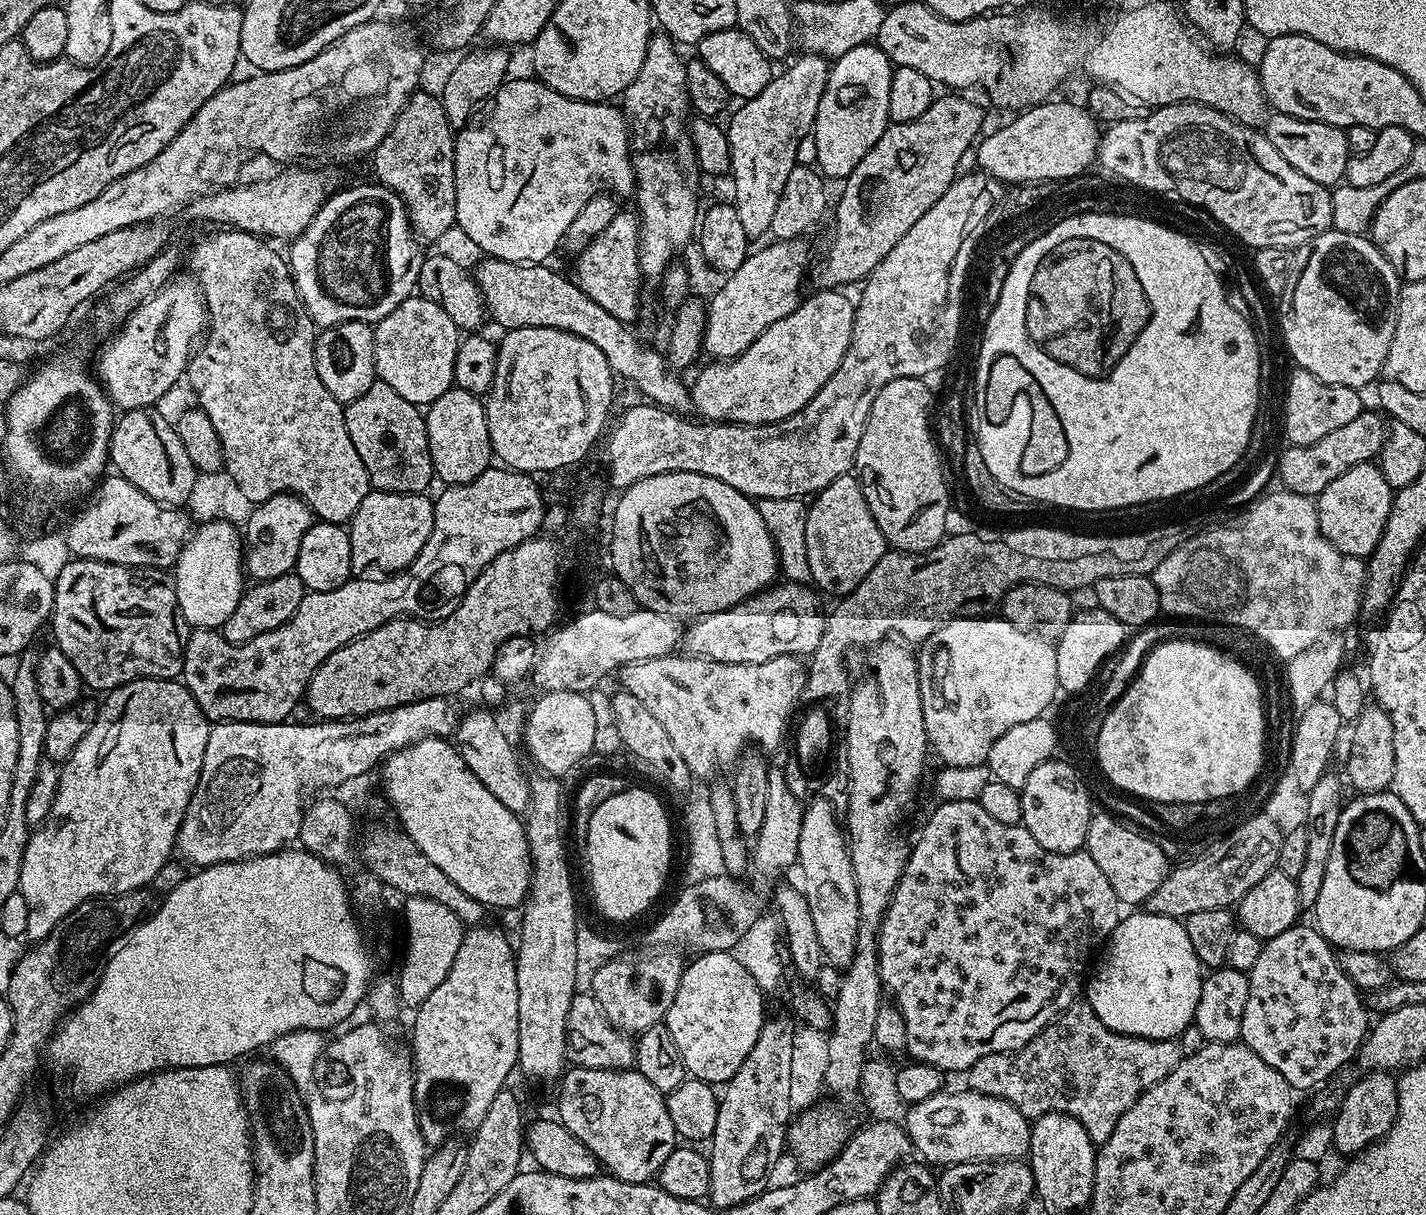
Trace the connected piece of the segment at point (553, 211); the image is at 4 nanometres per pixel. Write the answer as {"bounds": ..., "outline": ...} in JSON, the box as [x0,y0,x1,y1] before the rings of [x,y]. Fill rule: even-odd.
{"bounds":[453,78,636,264],"outline":[[[529,78],[529,80],[505,79],[504,83],[491,97],[492,113],[488,120],[481,124],[469,123],[459,129],[455,137],[453,150],[454,164],[454,190],[457,192],[457,210],[455,225],[470,236],[470,240],[476,242],[481,253],[485,257],[494,260],[505,260],[515,264],[543,264],[556,252],[556,247],[567,237],[571,223],[578,217],[580,211],[586,206],[590,198],[600,193],[611,193],[616,198],[622,196],[631,197],[636,191],[636,171],[632,168],[632,152],[630,151],[630,129],[628,121],[619,107],[615,108],[612,102],[597,102],[594,100],[575,100],[566,94],[558,94],[550,86],[546,86],[541,80]]]}

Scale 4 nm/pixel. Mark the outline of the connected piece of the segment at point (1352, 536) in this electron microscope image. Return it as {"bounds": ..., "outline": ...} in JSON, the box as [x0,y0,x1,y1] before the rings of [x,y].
{"bounds":[1315,462,1393,558],"outline":[[[1372,462],[1354,466],[1346,470],[1346,474],[1334,478],[1334,482],[1315,497],[1318,526],[1342,554],[1367,558],[1378,546],[1378,538],[1382,538],[1382,530],[1392,513],[1393,495],[1383,468]]]}

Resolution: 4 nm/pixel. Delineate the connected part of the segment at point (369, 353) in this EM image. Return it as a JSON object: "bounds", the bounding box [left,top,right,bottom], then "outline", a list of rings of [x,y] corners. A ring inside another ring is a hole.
{"bounds":[314,320,378,406],"outline":[[[355,320],[319,329],[314,358],[322,386],[334,394],[337,402],[347,406],[354,402],[354,398],[362,398],[362,394],[366,394],[366,390],[370,390],[370,386],[378,379],[374,362],[373,325]]]}

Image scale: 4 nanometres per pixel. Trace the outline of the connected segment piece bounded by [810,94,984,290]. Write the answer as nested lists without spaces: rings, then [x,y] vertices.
[[[944,94],[937,95],[932,101],[930,110],[922,114],[922,118],[914,118],[910,122],[901,124],[889,123],[888,128],[874,142],[874,146],[854,166],[854,170],[843,181],[844,189],[840,192],[840,201],[835,201],[836,217],[832,220],[832,237],[828,240],[828,249],[824,252],[824,257],[820,261],[813,263],[810,268],[810,284],[816,290],[840,290],[843,284],[856,284],[868,279],[872,271],[880,265],[898,246],[902,234],[950,190],[950,186],[955,182],[958,175],[960,163],[964,160],[964,155],[969,155],[970,149],[977,143],[981,135],[980,123],[984,120],[984,112],[972,100],[967,100],[964,94]]]

